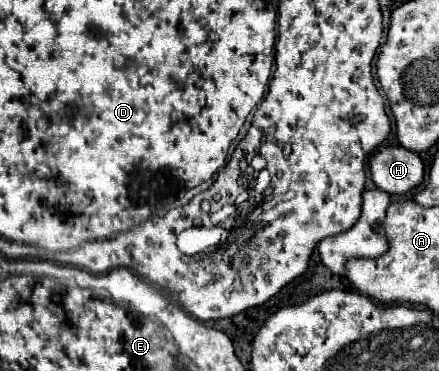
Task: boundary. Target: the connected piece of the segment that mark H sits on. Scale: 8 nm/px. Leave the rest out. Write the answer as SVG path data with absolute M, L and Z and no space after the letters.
M403 146L381 148L369 160L371 178L387 194L405 194L423 180L423 162L419 154Z

